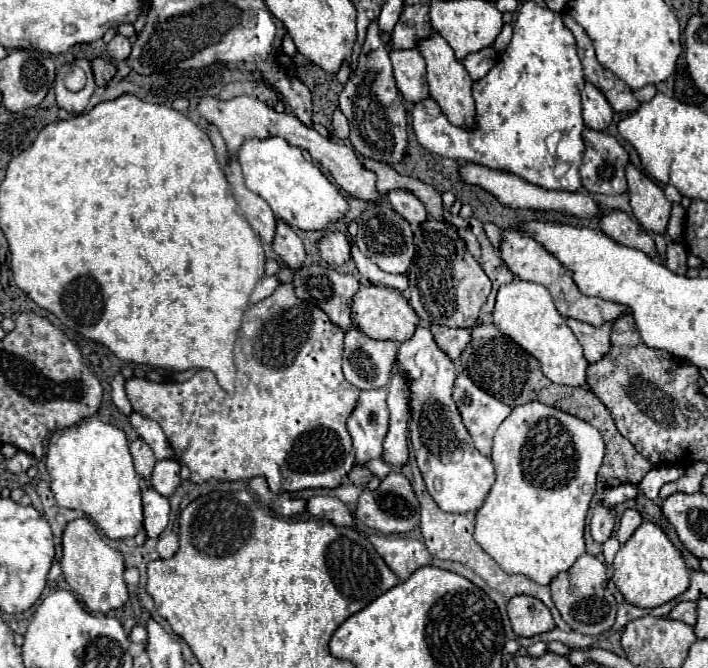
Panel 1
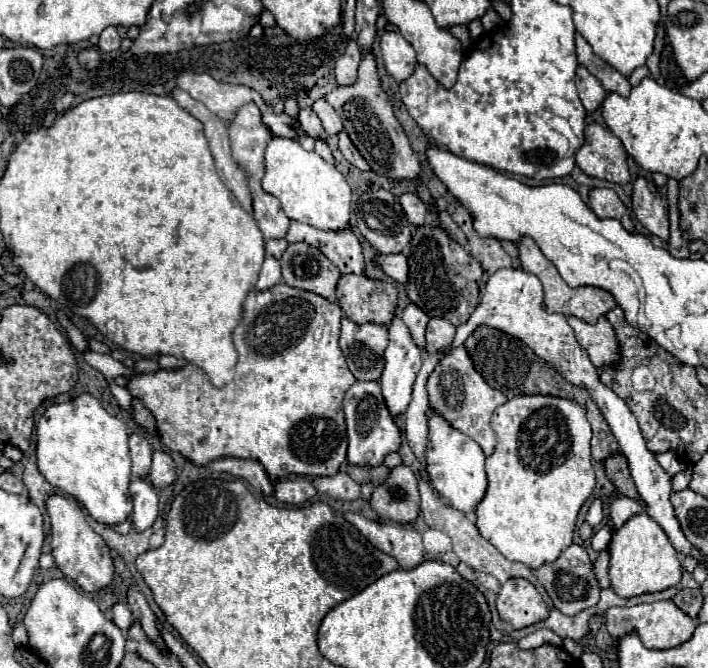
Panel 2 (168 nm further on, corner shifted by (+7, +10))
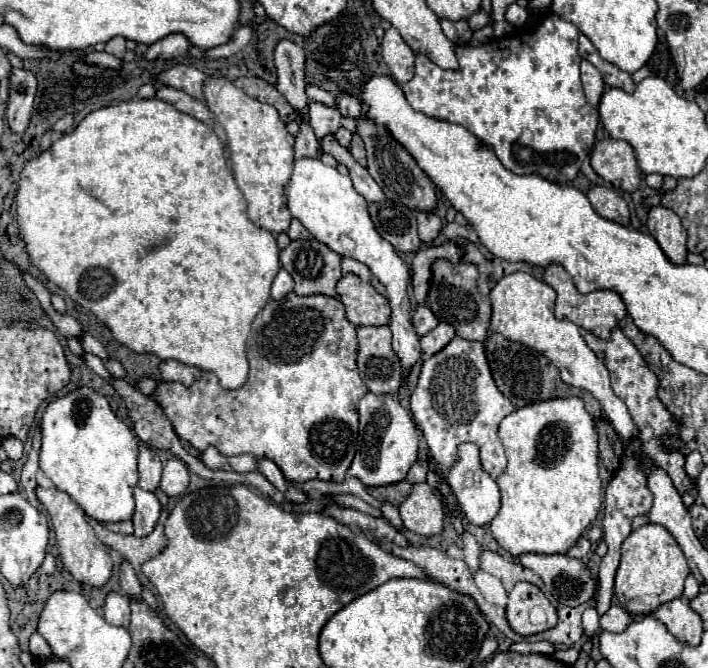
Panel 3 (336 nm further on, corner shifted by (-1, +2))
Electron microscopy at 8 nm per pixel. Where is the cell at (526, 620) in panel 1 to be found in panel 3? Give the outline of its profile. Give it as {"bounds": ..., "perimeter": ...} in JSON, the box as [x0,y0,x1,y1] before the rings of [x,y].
{"bounds":[506,582,558,636],"perimeter":[[[518,582],[514,586],[506,606],[506,618],[512,630],[522,636],[550,630],[558,622],[556,608],[542,590],[530,582]]]}

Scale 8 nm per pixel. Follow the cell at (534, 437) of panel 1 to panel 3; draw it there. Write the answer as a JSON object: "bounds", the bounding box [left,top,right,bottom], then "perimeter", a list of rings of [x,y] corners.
{"bounds":[490,396,603,556],"perimeter":[[[570,396],[544,400],[508,414],[500,422],[498,438],[506,448],[508,466],[504,474],[496,478],[502,494],[502,506],[490,524],[492,536],[510,556],[524,552],[564,554],[590,526],[603,502],[603,486],[598,467],[598,434],[594,430],[594,418],[586,412],[582,398]]]}

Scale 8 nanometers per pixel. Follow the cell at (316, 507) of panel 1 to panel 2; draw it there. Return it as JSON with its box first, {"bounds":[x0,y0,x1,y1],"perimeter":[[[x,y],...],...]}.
{"bounds":[274,480,316,504],"perimeter":[[[286,480],[286,482],[274,482],[274,496],[284,504],[304,504],[312,500],[316,494],[314,486],[308,480]]]}

